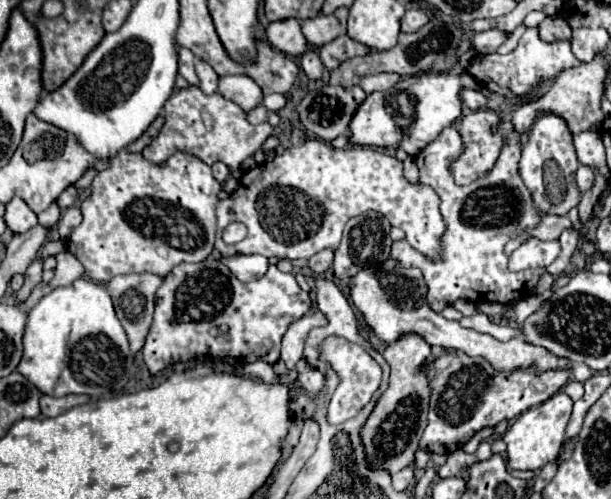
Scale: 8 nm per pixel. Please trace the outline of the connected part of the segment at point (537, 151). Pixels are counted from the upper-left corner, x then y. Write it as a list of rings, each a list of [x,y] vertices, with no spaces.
[[[541,114],[531,128],[529,140],[523,146],[519,174],[533,196],[533,208],[539,214],[557,214],[567,216],[571,208],[575,208],[581,200],[581,192],[575,184],[575,170],[579,168],[579,160],[575,156],[571,132],[563,118],[555,114]]]

